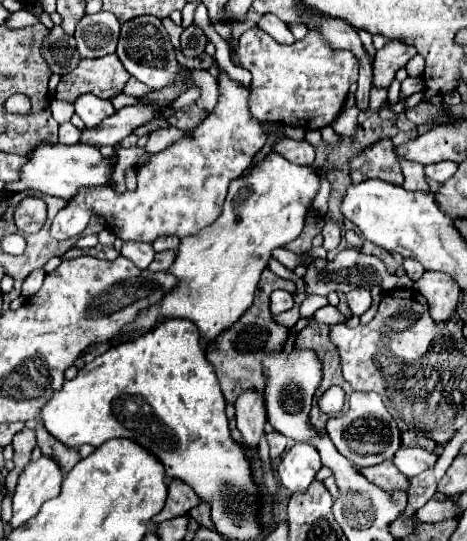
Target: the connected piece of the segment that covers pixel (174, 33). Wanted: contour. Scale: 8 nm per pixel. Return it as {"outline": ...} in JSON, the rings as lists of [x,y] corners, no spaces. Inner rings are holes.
{"outline":[[[164,18],[164,20],[162,20],[162,24],[164,24],[166,32],[170,34],[172,44],[178,48],[178,46],[180,46],[180,44],[178,44],[178,38],[180,38],[180,34],[182,34],[182,30],[184,30],[184,28],[182,28],[182,26],[176,26],[176,24],[174,24],[170,18]]]}

